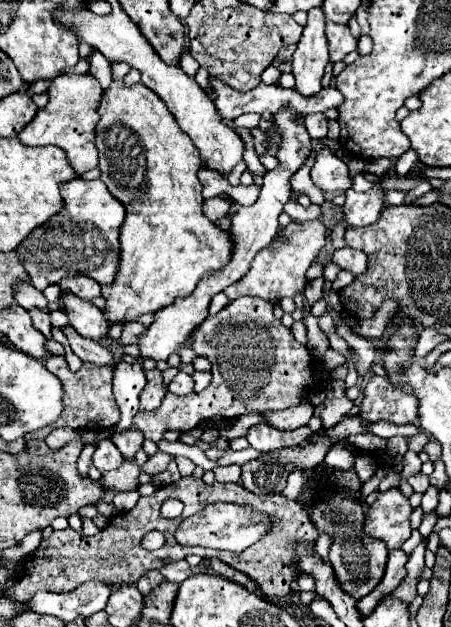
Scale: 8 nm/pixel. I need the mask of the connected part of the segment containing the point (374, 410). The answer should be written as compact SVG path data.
M372 376L364 386L364 402L360 406L360 420L374 424L388 420L394 424L414 424L418 420L418 400L392 384L382 376Z

